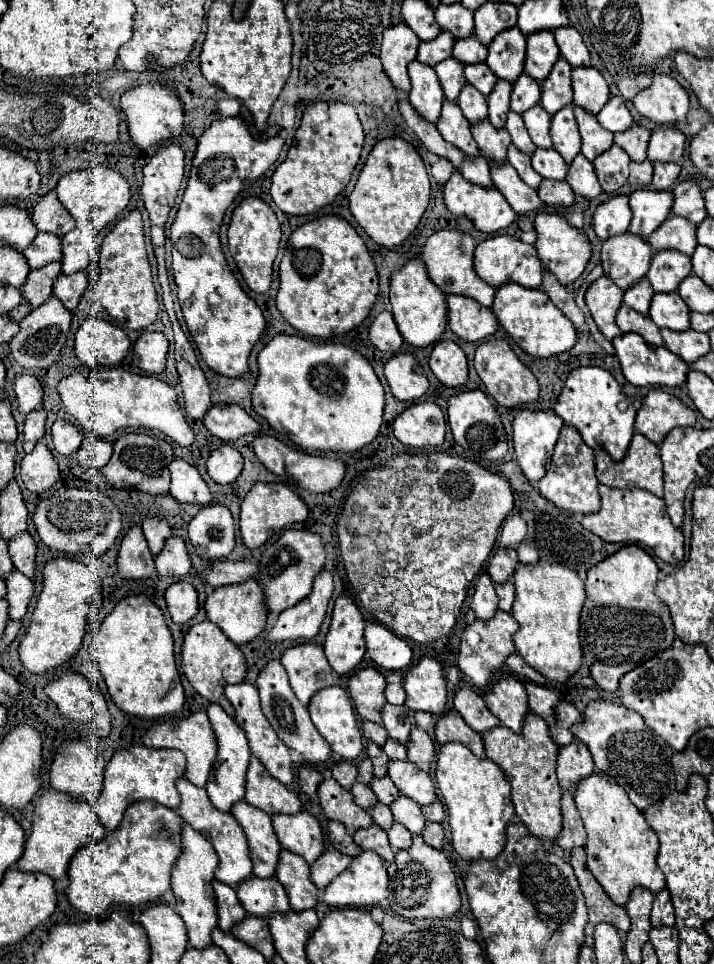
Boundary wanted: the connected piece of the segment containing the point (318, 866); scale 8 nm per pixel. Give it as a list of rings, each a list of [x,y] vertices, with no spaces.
[[[325,851],[313,865],[311,865],[311,881],[319,887],[325,889],[341,871],[349,867],[353,857],[343,855],[339,851]]]

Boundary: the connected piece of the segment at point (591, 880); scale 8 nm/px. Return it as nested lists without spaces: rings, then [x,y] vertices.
[[[573,849],[571,851],[571,865],[575,869],[575,875],[579,879],[581,891],[585,895],[587,911],[589,911],[589,923],[585,925],[585,943],[593,947],[593,931],[599,923],[609,923],[617,927],[619,931],[629,931],[631,923],[627,917],[627,911],[623,907],[617,907],[609,895],[603,891],[603,887],[597,883],[597,879],[591,875],[591,871],[585,865],[585,851]]]

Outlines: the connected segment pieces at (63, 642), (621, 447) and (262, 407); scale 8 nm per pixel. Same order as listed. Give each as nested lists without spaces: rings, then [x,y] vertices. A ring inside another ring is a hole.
[[[53,559],[43,569],[43,591],[31,617],[31,625],[21,639],[19,657],[27,671],[49,673],[67,663],[81,647],[85,627],[93,609],[93,597],[99,595],[101,581],[87,565],[71,559]]]
[[[601,367],[573,369],[565,381],[565,387],[553,411],[563,419],[565,425],[575,427],[591,449],[605,449],[613,457],[613,461],[621,461],[621,457],[625,457],[633,437],[635,407],[621,393],[619,383],[613,379],[609,371]]]
[[[277,335],[257,355],[259,377],[253,409],[297,447],[353,453],[369,445],[381,427],[385,393],[373,367],[351,347],[315,345],[299,335]]]

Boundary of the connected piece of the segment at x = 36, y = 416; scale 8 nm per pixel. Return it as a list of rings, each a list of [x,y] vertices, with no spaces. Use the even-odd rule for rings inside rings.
[[[39,409],[39,411],[31,411],[27,417],[25,417],[25,451],[31,451],[33,445],[45,435],[45,409]]]

